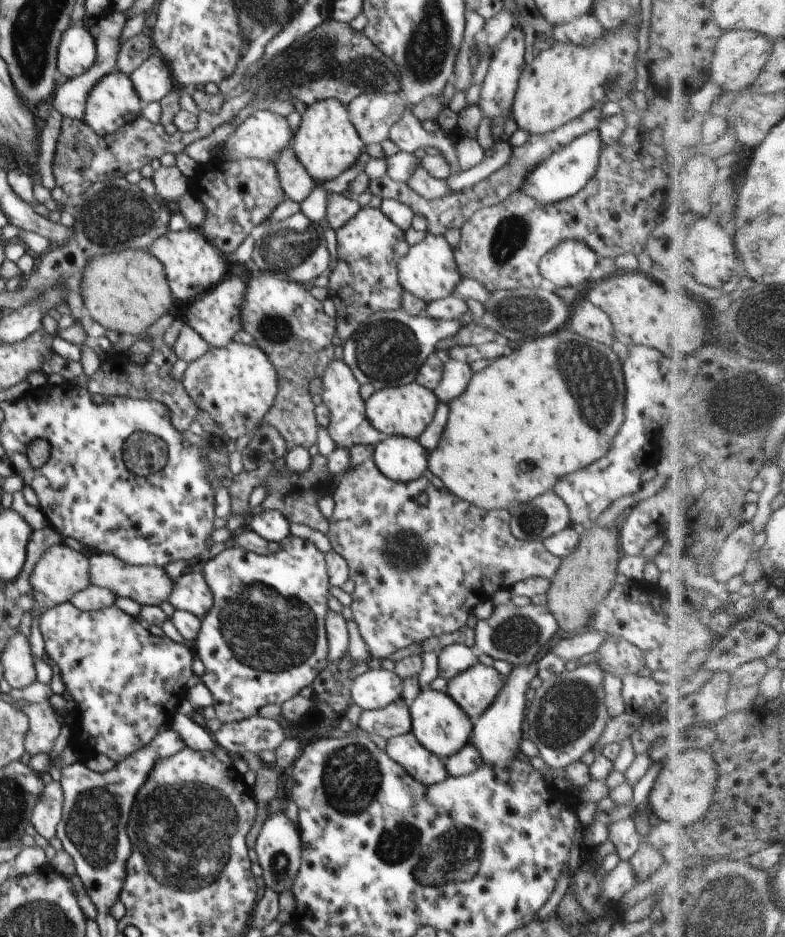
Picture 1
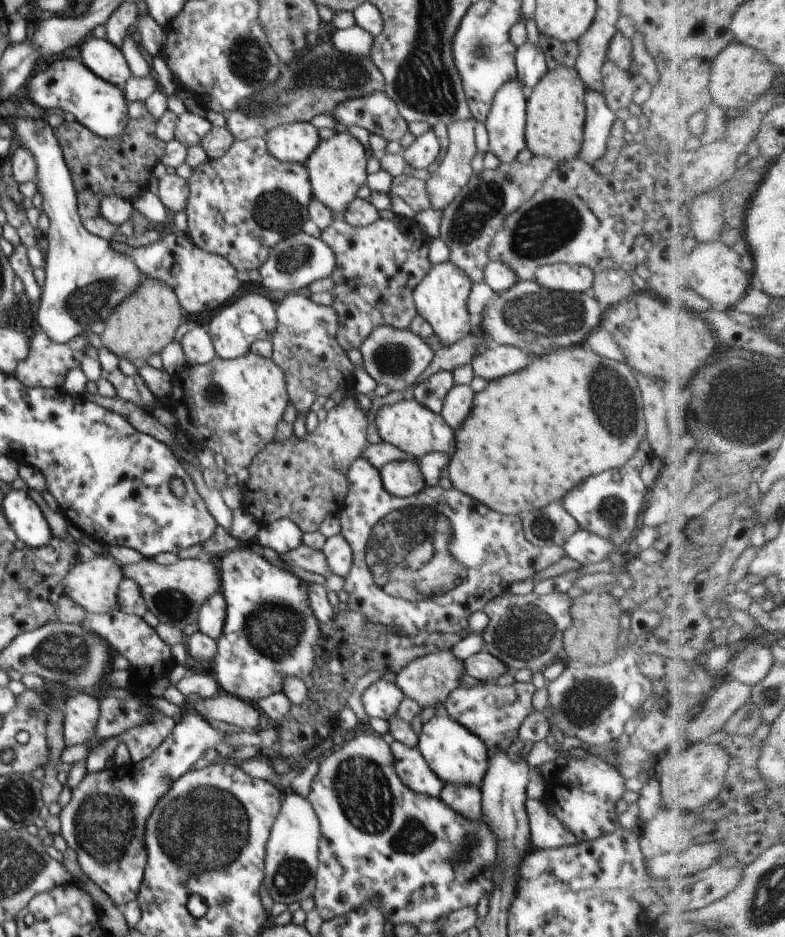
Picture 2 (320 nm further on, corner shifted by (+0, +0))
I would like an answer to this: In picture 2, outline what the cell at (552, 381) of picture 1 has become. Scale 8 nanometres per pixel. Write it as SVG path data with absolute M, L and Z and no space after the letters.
M572 345L564 347L564 350L559 348L556 352L532 357L532 361L526 368L501 379L490 381L484 390L475 394L471 413L455 432L456 448L449 460L448 476L454 489L475 498L478 503L485 504L488 508L503 515L521 516L527 512L544 508L551 502L558 502L558 500L562 502L564 496L576 484L580 484L589 476L622 468L636 454L640 442L646 438L644 403L642 402L642 414L640 414L640 390L638 390L636 378L630 372L630 368L622 362L614 362L614 360L608 360L608 358L596 354L585 345Z

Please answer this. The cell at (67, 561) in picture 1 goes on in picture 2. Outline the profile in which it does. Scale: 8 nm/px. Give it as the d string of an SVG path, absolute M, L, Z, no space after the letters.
M98 554L92 560L77 559L63 580L64 595L68 595L76 604L88 613L109 613L119 610L118 589L124 580L122 565L109 554Z

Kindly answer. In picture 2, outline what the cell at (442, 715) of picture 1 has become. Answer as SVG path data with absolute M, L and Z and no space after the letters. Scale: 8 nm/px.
M444 711L423 724L417 749L422 753L430 770L444 784L480 786L488 768L490 750L473 732L452 720Z

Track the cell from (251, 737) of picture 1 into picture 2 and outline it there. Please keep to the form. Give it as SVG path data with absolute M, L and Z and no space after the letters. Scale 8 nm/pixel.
M188 714L177 718L177 723L175 724L172 734L166 737L166 740L154 750L154 752L144 760L138 761L137 763L130 762L123 766L110 766L105 767L101 771L95 773L86 773L84 779L76 788L71 789L71 800L68 805L61 808L61 812L58 816L61 824L60 834L64 837L67 842L67 846L75 849L77 854L77 861L79 862L81 871L91 880L94 881L112 900L113 903L120 908L123 908L125 904L130 901L136 900L138 896L138 891L140 885L142 884L142 879L144 878L144 871L147 863L147 852L145 847L145 828L146 818L152 814L154 806L158 804L158 800L162 798L169 790L172 784L176 782L183 774L190 771L190 768L194 766L194 762L201 758L208 750L208 748L215 748L216 744L223 742L223 732L214 729L202 715L198 714Z

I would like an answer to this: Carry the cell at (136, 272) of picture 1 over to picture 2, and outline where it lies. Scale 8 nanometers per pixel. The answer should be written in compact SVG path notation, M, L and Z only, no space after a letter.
M145 278L142 284L120 303L108 317L101 342L118 358L144 360L152 354L160 354L170 342L178 326L184 321L184 312L173 288L156 279Z

